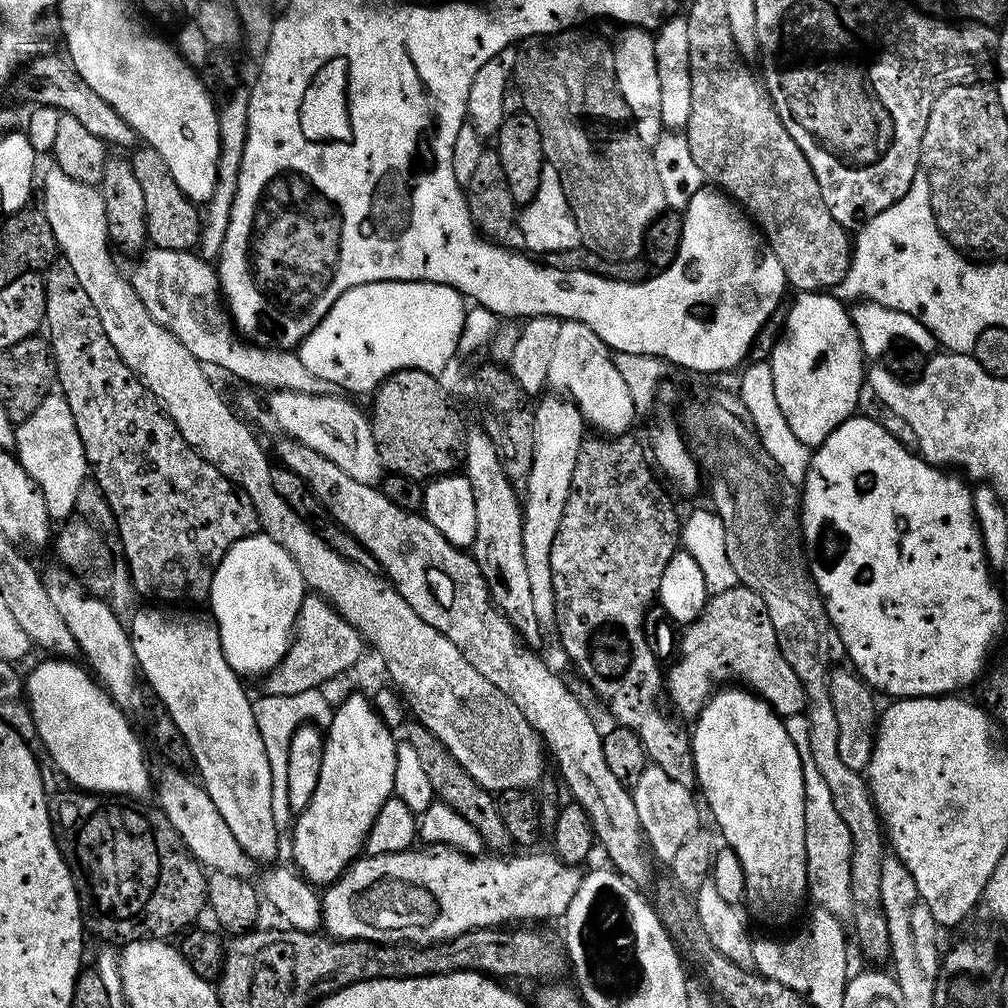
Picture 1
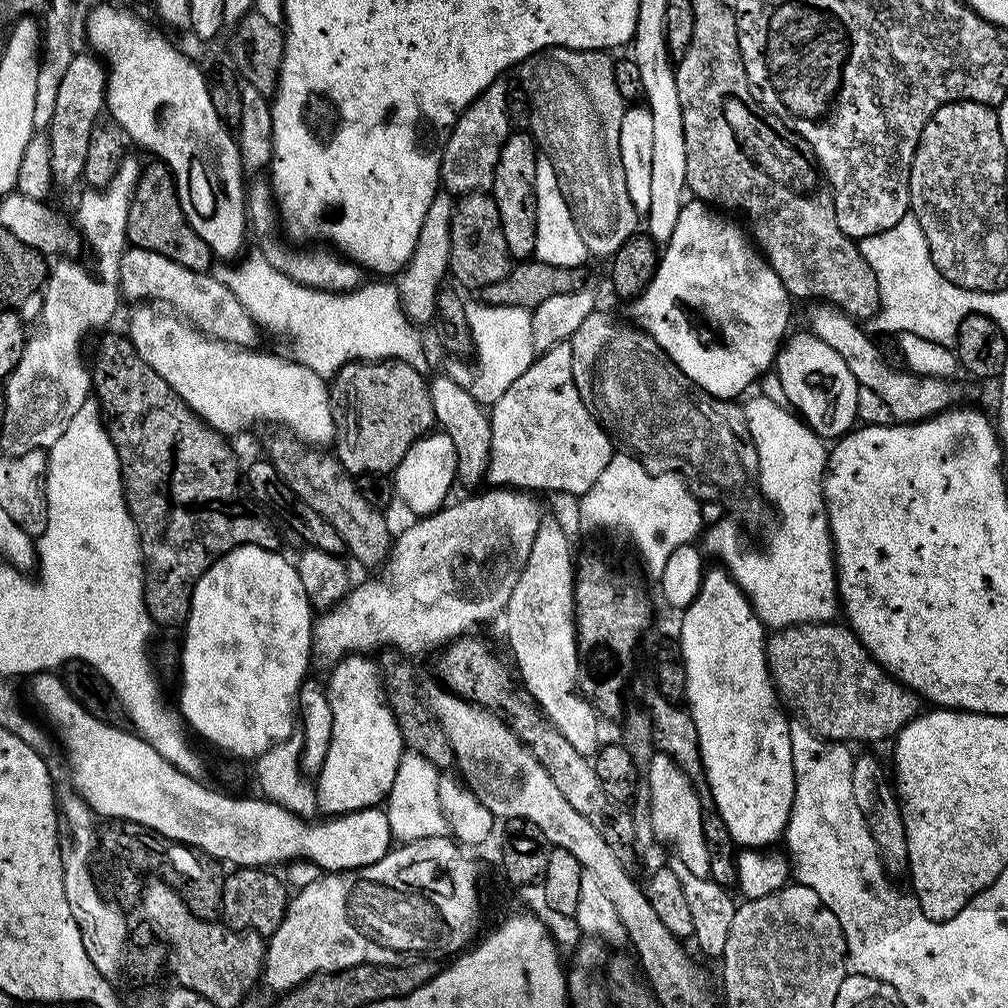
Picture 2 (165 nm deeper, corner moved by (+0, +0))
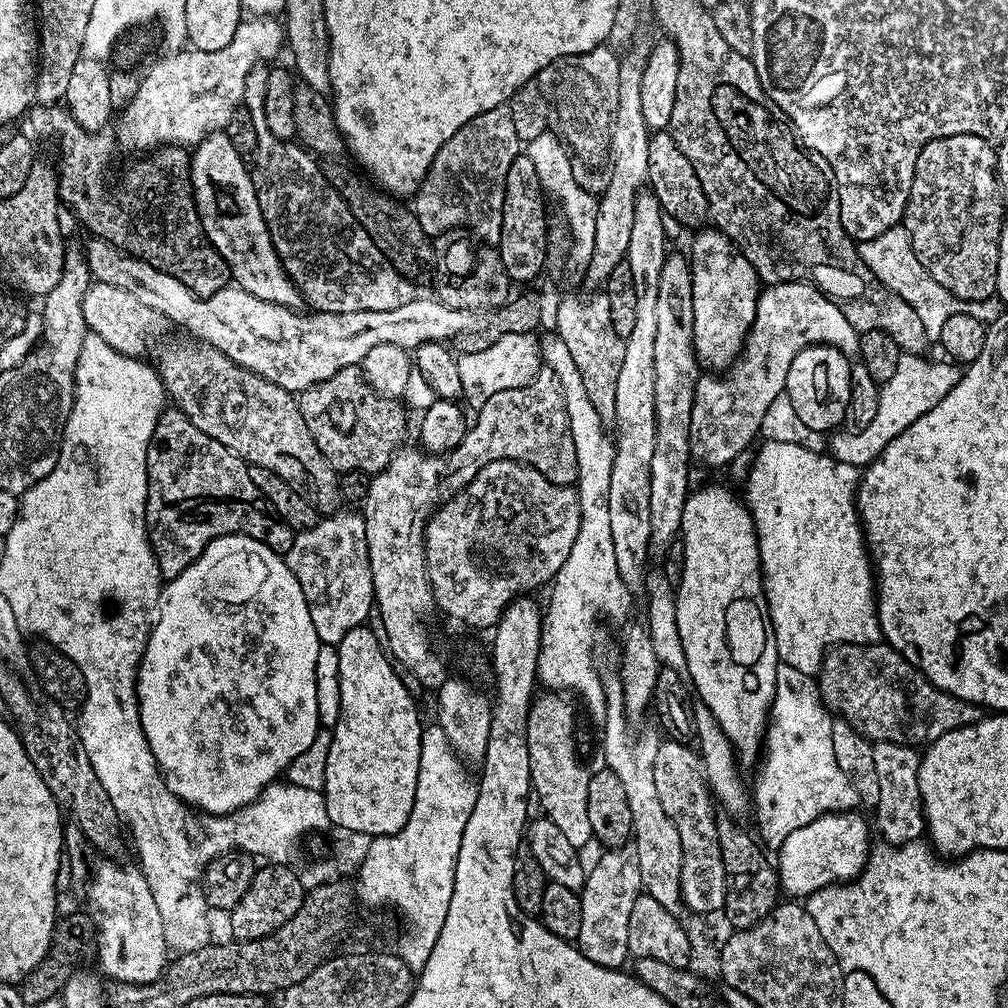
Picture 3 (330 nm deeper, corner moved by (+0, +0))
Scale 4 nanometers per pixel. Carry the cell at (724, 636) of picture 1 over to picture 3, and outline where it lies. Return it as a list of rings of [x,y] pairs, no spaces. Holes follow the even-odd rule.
[[[837,644],[824,653],[824,661],[818,673],[820,699],[829,713],[846,721],[871,742],[889,740],[895,744],[909,746],[927,746],[933,740],[942,738],[942,734],[950,734],[950,730],[977,724],[982,718],[979,704],[971,704],[965,700],[954,698],[938,686],[934,686],[919,670],[902,654],[898,654],[889,644]]]

